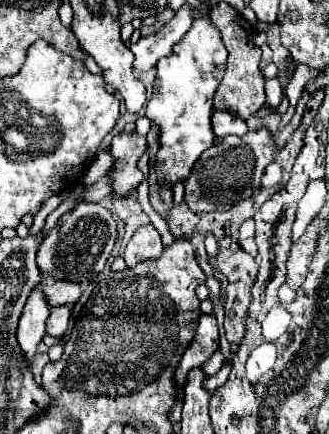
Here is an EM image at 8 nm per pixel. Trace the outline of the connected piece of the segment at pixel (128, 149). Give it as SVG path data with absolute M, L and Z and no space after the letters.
M119 133L111 141L111 155L115 157L115 165L111 169L113 177L113 193L115 195L129 195L141 183L143 175L137 171L137 159L143 155L147 147L145 137L137 133Z

